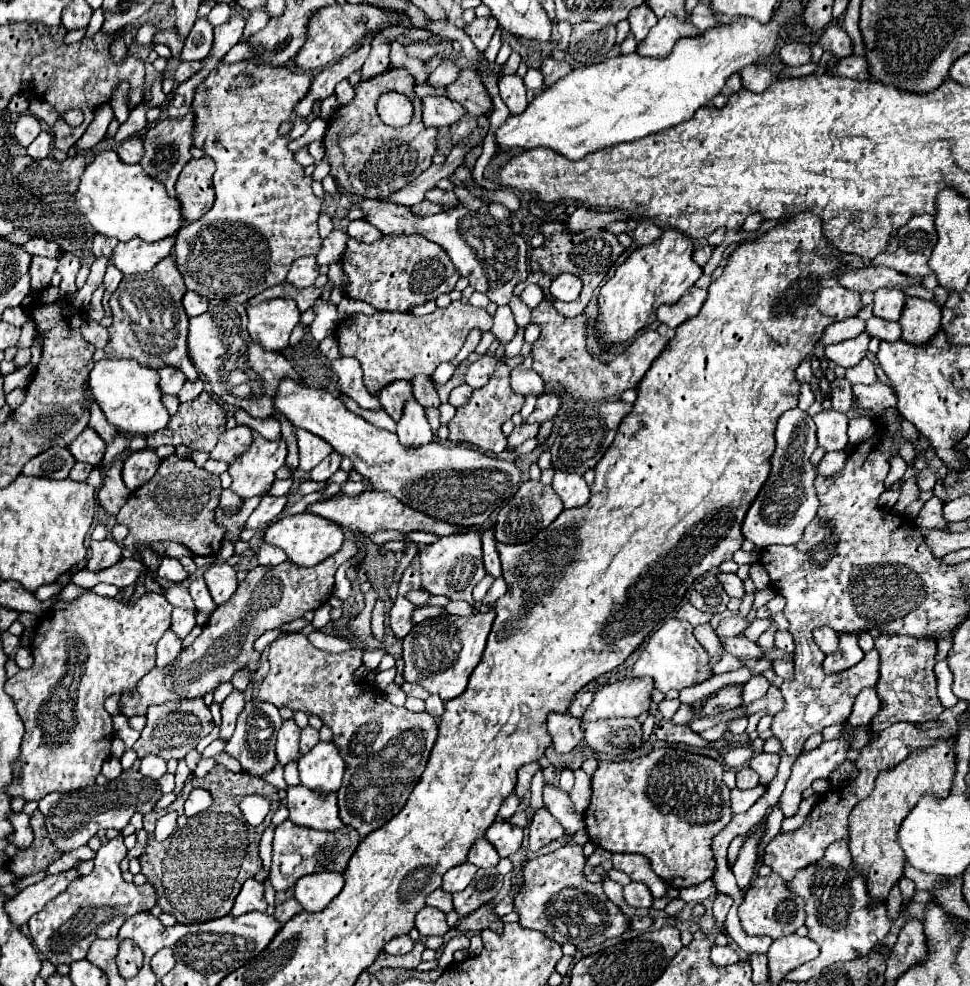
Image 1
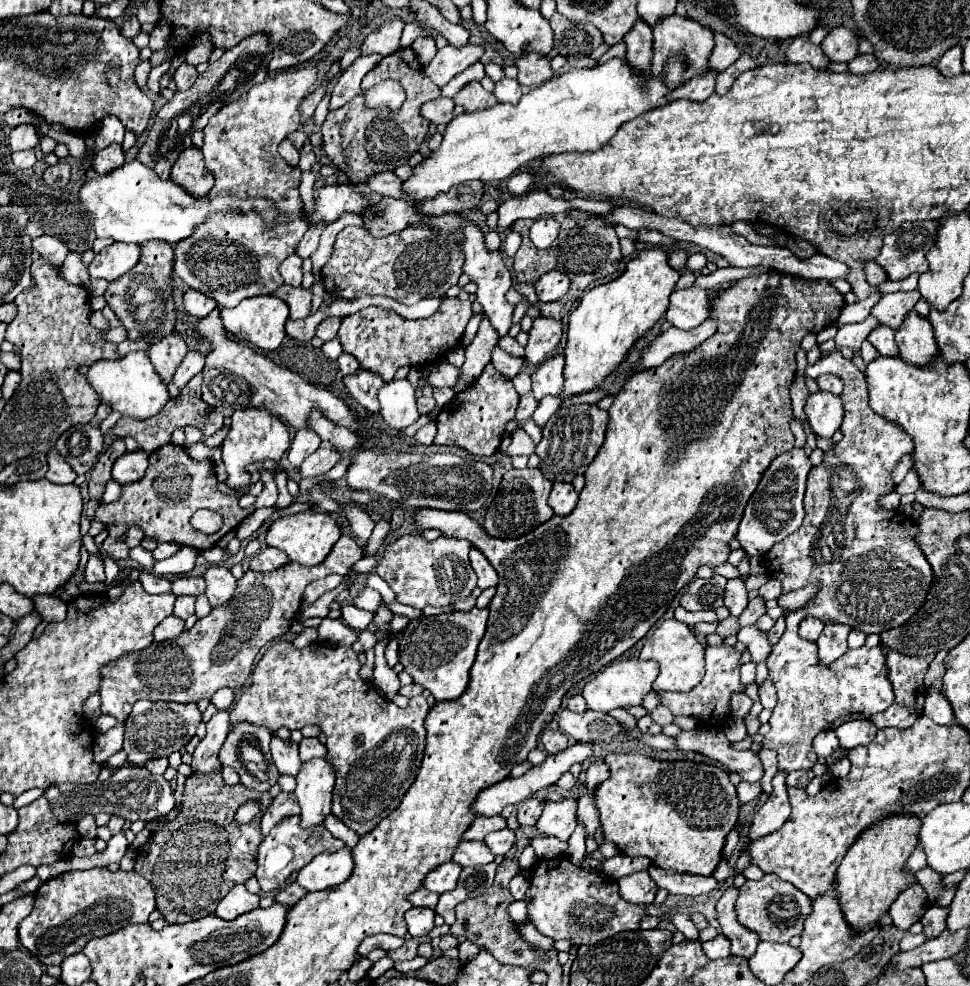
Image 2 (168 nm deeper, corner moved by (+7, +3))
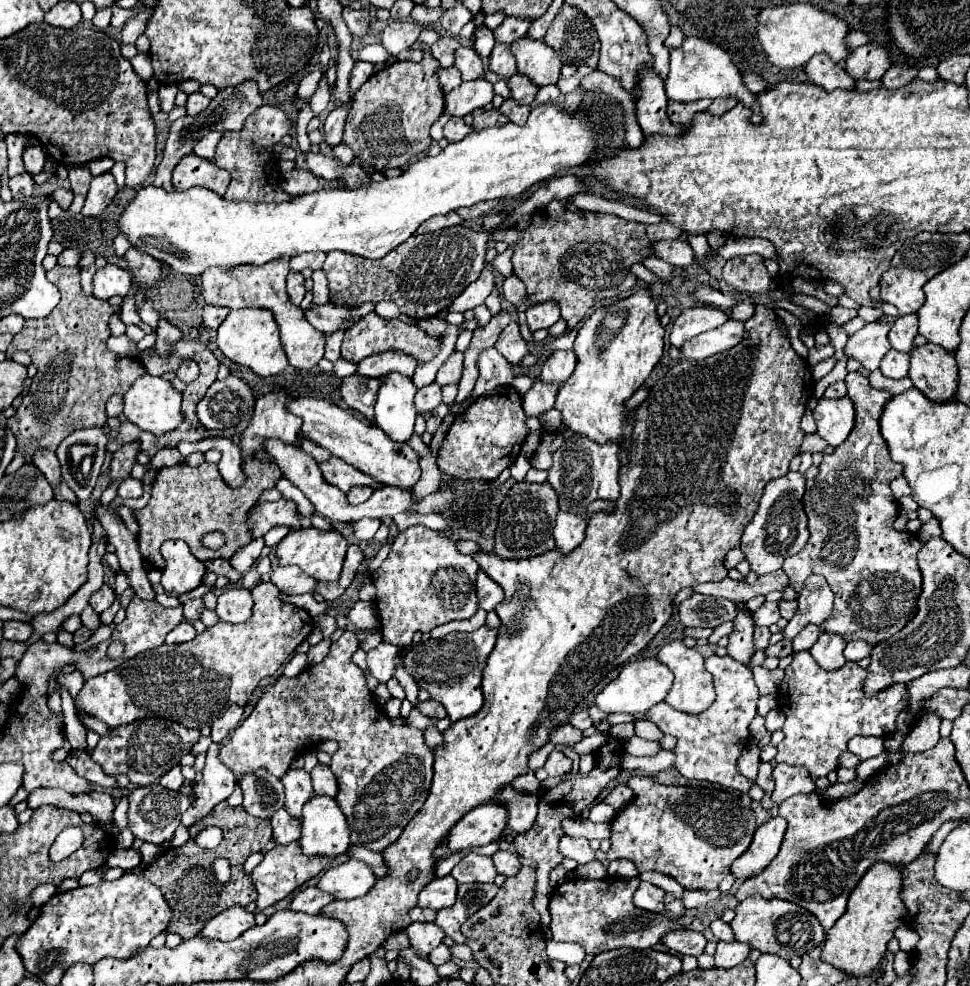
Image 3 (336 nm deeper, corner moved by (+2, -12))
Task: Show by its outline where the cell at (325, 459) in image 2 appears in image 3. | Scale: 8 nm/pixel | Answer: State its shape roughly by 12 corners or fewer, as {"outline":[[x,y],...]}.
{"outline":[[339,457],[319,465],[323,479],[343,493],[357,485],[383,487]]}

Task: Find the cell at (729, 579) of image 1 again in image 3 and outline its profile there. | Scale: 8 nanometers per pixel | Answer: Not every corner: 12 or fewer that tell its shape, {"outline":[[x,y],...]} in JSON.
{"outline":[[737,611],[727,651],[749,663],[753,651],[753,615]]}

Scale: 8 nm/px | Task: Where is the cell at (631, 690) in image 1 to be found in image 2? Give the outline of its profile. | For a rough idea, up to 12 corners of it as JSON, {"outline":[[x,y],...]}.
{"outline":[[624,658],[590,680],[588,710],[638,706],[658,662]]}

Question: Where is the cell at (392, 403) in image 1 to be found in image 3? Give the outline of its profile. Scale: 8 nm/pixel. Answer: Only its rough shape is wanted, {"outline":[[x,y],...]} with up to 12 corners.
{"outline":[[351,375],[341,397],[351,409],[375,421],[381,379]]}

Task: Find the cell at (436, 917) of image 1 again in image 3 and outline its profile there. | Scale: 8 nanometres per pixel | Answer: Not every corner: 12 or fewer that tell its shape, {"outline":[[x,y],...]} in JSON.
{"outline":[[411,923],[405,931],[419,955],[429,955],[445,937],[435,923]]}

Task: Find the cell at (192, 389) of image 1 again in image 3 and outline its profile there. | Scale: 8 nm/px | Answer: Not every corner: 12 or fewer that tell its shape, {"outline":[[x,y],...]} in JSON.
{"outline":[[183,361],[177,369],[185,385],[199,377],[199,367],[195,361]]}

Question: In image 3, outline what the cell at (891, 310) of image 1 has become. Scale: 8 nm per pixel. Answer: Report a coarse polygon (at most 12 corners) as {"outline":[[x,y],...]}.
{"outline":[[917,313],[901,315],[889,331],[891,347],[909,353],[917,335]]}

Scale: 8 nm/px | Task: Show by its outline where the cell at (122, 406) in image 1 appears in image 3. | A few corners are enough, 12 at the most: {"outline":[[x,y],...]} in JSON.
{"outline":[[141,375],[123,397],[125,417],[161,435],[183,419],[181,393]]}

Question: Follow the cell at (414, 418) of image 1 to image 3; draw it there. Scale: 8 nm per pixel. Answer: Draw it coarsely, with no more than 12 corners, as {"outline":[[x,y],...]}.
{"outline":[[399,373],[383,377],[375,425],[397,443],[413,437],[417,389]]}

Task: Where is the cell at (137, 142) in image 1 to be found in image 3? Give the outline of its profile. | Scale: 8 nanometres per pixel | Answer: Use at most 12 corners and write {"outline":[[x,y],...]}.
{"outline":[[111,171],[91,181],[83,215],[101,215],[117,193]]}

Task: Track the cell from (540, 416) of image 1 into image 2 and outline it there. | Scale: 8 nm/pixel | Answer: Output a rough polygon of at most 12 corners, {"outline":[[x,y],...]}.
{"outline":[[564,356],[548,358],[532,372],[532,394],[562,394]]}

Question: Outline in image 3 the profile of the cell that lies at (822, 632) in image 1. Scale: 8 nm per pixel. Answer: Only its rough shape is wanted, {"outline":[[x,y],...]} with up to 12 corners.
{"outline":[[803,627],[793,639],[795,651],[809,651],[819,639],[819,627]]}

